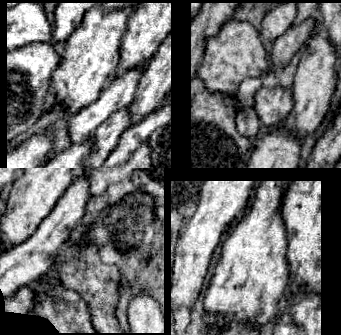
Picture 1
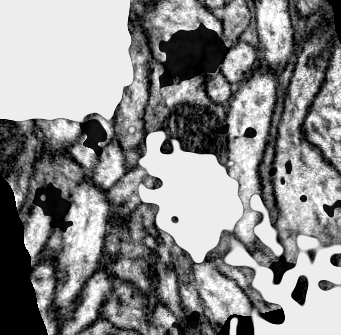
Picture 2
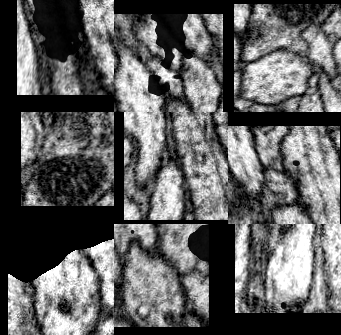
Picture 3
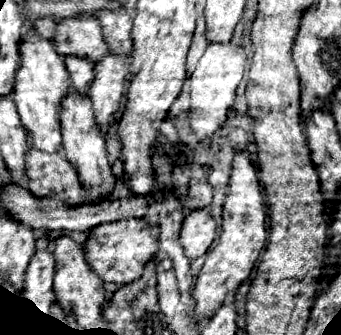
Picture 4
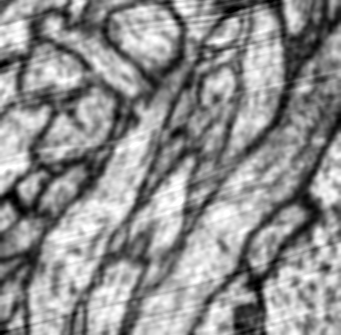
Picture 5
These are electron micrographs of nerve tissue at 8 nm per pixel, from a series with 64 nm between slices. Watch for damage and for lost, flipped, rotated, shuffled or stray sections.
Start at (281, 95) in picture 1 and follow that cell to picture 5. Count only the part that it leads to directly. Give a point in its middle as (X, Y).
(218, 89)

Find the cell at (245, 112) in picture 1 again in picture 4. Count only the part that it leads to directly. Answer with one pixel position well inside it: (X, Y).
(201, 194)

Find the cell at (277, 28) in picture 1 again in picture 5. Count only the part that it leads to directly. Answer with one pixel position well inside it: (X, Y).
(225, 33)

